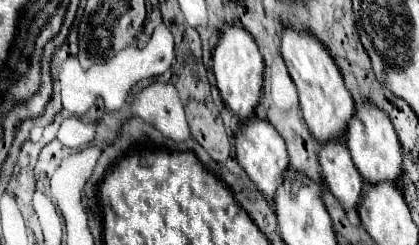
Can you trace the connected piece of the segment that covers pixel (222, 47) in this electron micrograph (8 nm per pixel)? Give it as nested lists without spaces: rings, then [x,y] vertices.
[[[227,24],[219,36],[219,42],[213,52],[213,74],[217,80],[217,88],[223,96],[223,102],[229,106],[233,114],[241,120],[247,120],[255,114],[257,100],[261,98],[261,80],[263,80],[263,56],[253,40],[253,36],[235,24]]]

